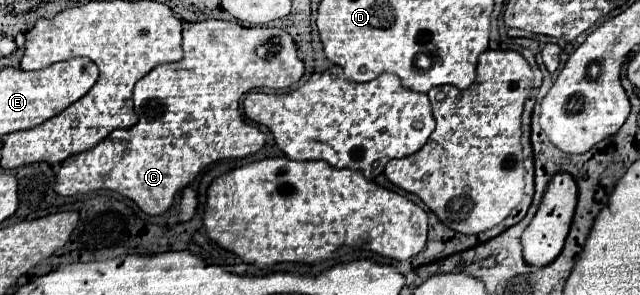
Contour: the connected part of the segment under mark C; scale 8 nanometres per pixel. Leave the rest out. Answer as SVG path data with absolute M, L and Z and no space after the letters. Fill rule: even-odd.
M207 19L191 23L183 29L183 51L185 57L181 61L159 65L135 83L133 103L139 117L137 125L127 131L113 131L93 149L71 155L61 163L55 193L77 195L97 189L111 189L133 199L147 215L161 215L171 207L173 197L183 191L203 167L221 159L241 159L257 153L263 147L265 135L257 127L245 123L239 103L243 93L253 89L287 89L301 79L303 61L297 55L291 35L275 27L247 29L233 21ZM267 43L269 55L259 55L259 49Z

